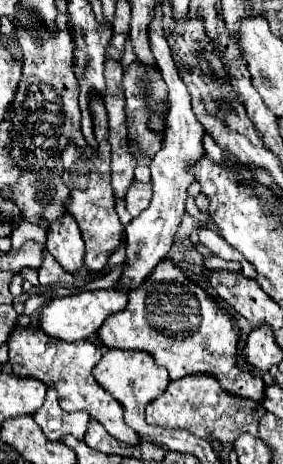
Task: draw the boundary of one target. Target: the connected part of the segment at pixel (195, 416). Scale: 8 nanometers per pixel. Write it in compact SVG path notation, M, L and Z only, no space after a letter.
M190 374L180 380L172 380L162 396L146 406L146 422L166 428L186 428L192 434L208 440L214 436L222 444L232 444L236 436L250 432L258 434L258 420L266 410L260 402L236 396L220 386L214 376Z

